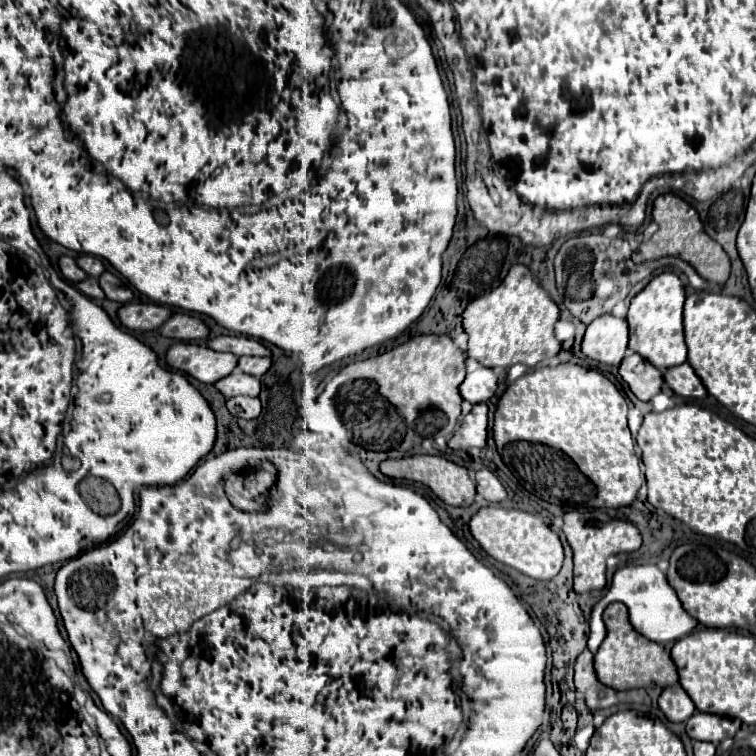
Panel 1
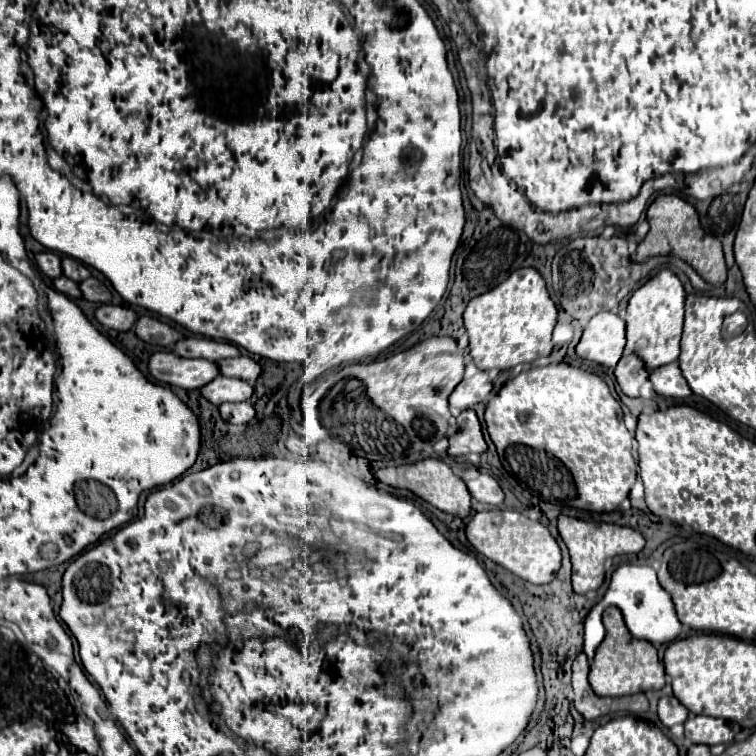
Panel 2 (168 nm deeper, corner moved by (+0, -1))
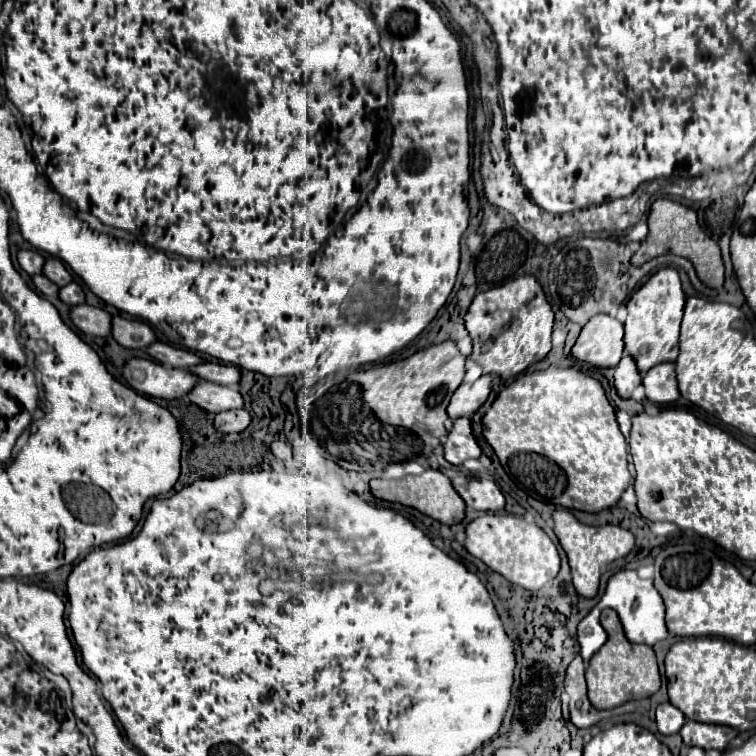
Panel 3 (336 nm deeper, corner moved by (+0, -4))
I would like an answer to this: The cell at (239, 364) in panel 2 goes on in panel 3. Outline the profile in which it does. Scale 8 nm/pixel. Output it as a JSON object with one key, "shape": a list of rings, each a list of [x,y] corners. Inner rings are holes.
{"shape":[[[206,362],[206,364],[198,364],[196,368],[190,368],[192,374],[196,374],[200,380],[208,380],[214,384],[224,384],[224,386],[238,386],[240,382],[240,372],[234,366],[228,364],[214,364],[214,362]]]}

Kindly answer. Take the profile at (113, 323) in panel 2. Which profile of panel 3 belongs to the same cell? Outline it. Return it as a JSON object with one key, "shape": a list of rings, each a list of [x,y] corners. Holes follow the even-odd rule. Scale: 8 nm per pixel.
{"shape":[[[78,304],[70,308],[70,320],[80,332],[90,336],[108,336],[112,326],[108,312],[88,304]]]}

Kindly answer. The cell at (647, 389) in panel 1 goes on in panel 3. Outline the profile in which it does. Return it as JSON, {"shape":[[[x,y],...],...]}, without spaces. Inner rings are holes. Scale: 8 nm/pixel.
{"shape":[[[624,354],[622,360],[618,362],[616,366],[616,372],[614,372],[614,386],[618,390],[618,396],[620,398],[630,398],[634,388],[642,382],[642,376],[636,368],[636,362],[632,360],[632,356]]]}

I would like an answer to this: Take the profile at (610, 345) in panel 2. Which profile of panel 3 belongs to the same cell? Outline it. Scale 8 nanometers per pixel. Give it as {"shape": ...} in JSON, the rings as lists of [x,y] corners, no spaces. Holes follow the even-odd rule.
{"shape":[[[596,314],[582,328],[576,344],[572,346],[572,356],[600,368],[612,368],[622,358],[625,345],[622,338],[624,328],[616,318]]]}

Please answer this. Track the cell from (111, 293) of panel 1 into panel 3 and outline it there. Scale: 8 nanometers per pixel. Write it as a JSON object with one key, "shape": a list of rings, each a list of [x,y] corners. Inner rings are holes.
{"shape":[[[70,282],[68,286],[60,288],[58,296],[60,296],[60,300],[62,300],[64,304],[68,304],[68,306],[76,306],[76,304],[82,304],[82,302],[84,302],[84,292],[82,292],[80,284],[76,284],[76,282]]]}

